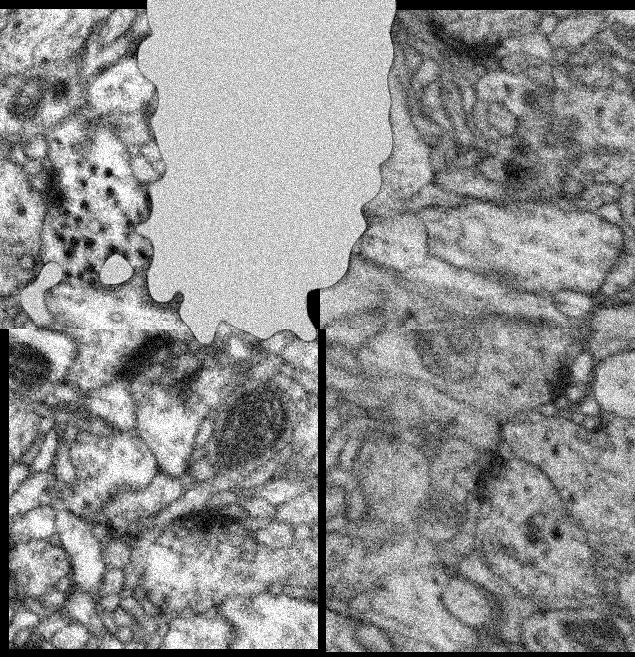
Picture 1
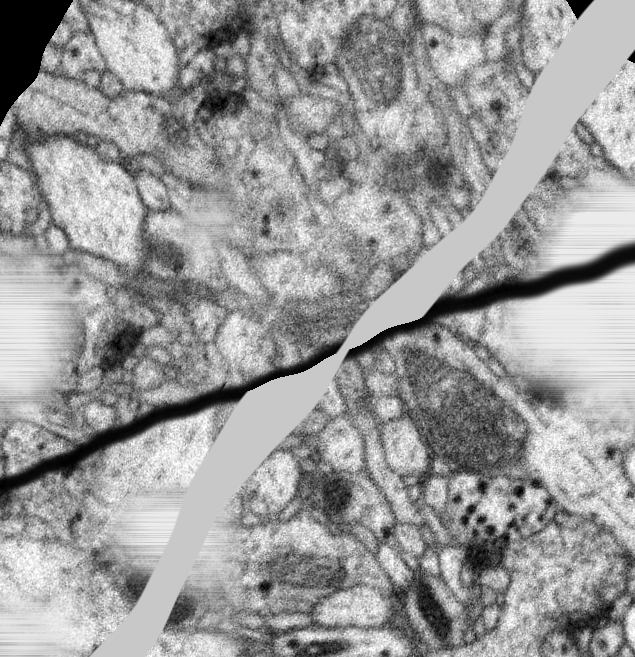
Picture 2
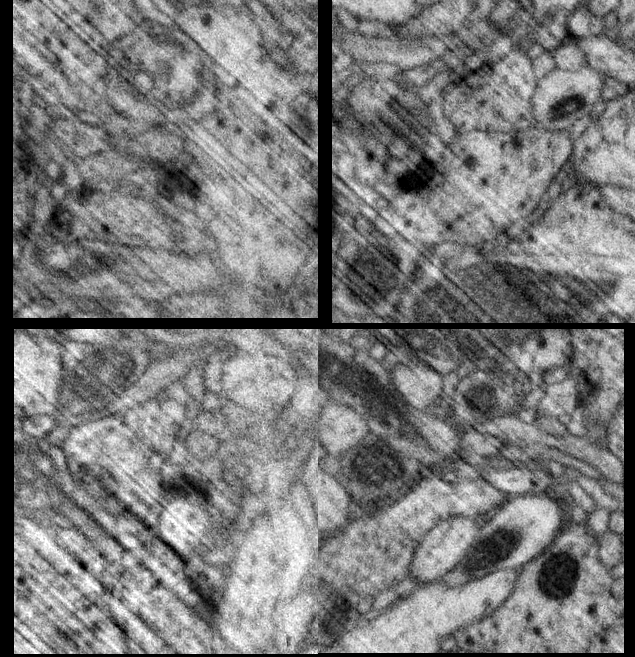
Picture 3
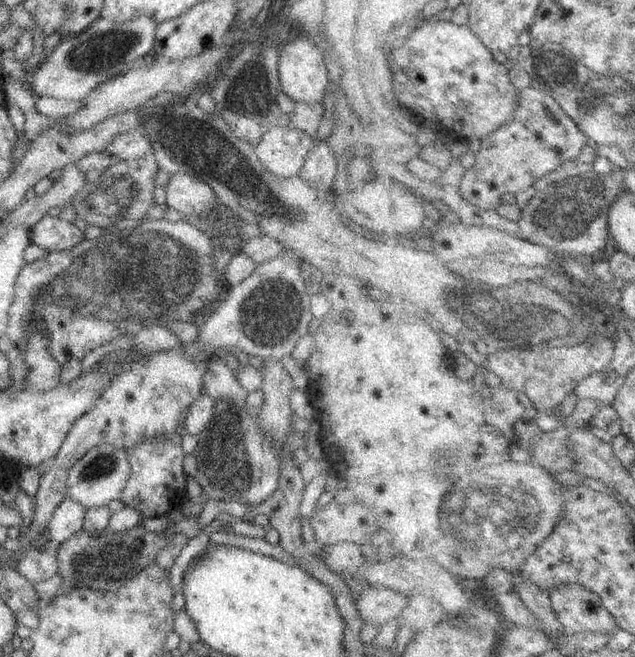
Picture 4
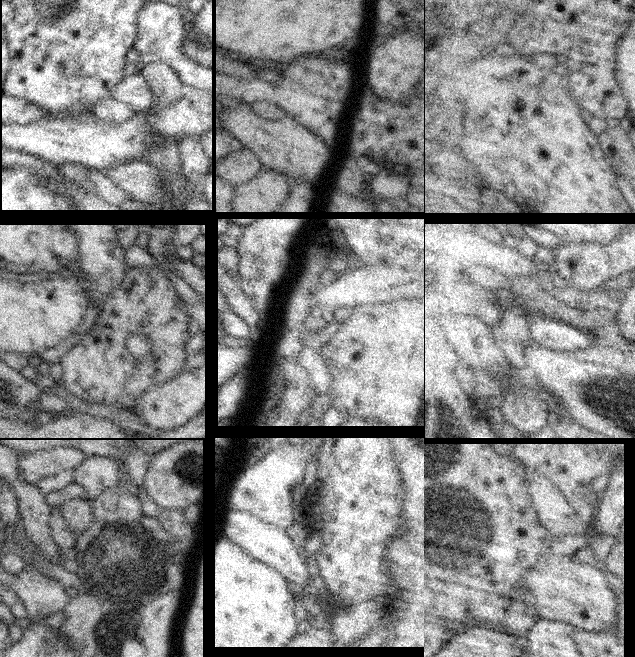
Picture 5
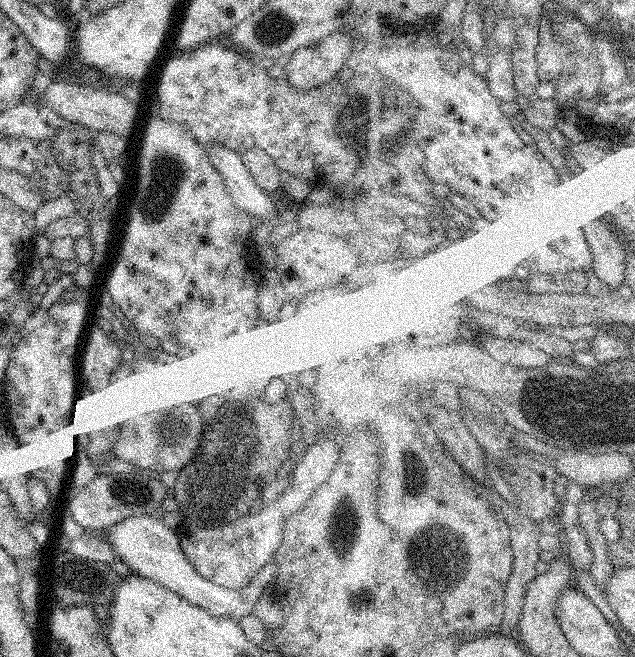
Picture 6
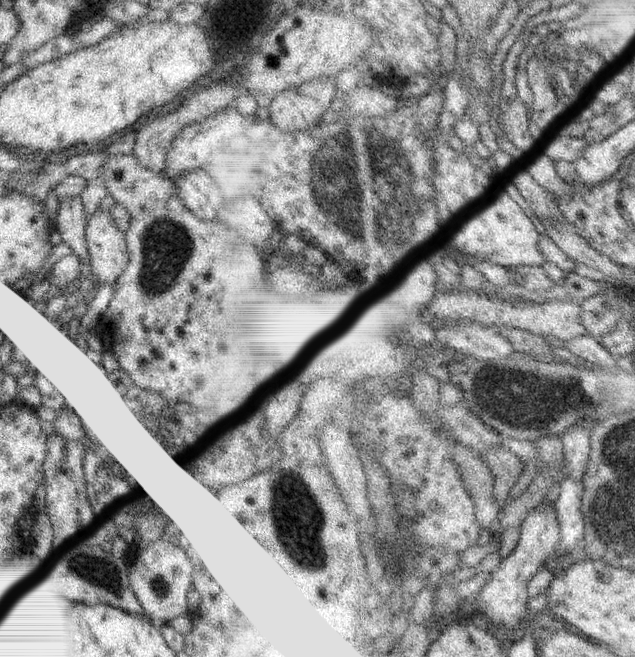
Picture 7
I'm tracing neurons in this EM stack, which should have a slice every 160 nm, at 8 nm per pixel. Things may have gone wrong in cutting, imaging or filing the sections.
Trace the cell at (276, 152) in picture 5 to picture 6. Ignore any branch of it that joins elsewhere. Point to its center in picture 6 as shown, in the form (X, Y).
(104, 111)

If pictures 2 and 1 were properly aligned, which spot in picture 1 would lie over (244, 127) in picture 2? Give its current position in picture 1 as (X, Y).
(530, 389)

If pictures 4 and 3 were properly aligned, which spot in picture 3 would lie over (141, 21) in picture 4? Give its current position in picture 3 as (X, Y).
(483, 565)

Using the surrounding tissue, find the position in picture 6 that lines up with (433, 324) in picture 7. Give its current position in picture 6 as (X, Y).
(487, 337)

